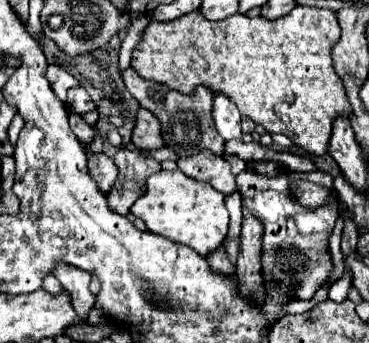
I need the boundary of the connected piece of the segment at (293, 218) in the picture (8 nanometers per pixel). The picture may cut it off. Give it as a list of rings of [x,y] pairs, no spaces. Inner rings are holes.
[[[254,161],[248,163],[246,171],[236,175],[236,187],[242,195],[242,207],[248,209],[264,227],[262,235],[262,277],[266,281],[266,287],[274,291],[280,287],[284,293],[308,301],[314,297],[314,293],[330,279],[334,271],[332,255],[328,249],[328,237],[332,235],[332,229],[338,221],[338,201],[334,191],[334,179],[332,175],[316,169],[310,173],[294,173],[294,171],[282,171],[276,177],[262,175],[254,171]],[[298,179],[306,179],[312,183],[322,185],[328,189],[328,203],[316,209],[306,209],[298,203],[298,199],[292,195],[292,183]]]

